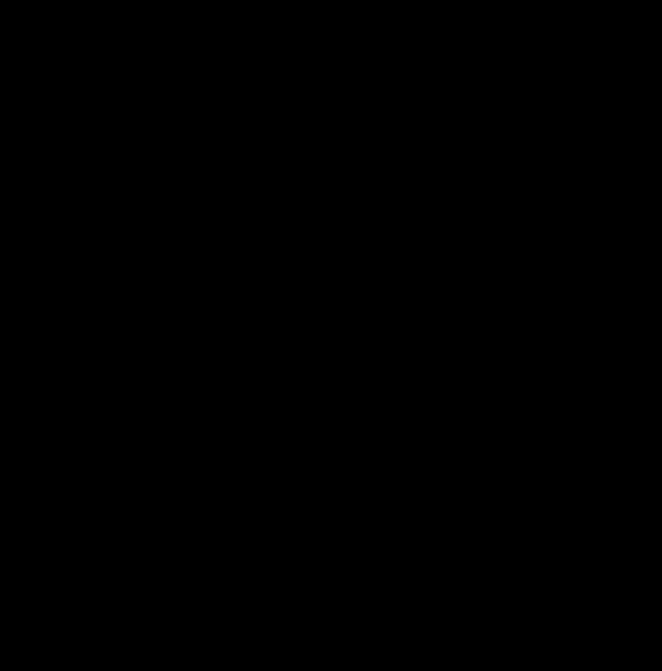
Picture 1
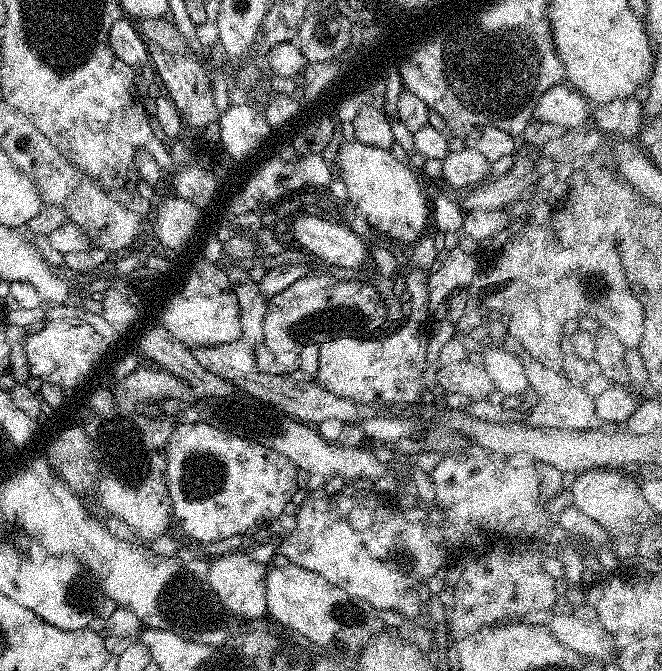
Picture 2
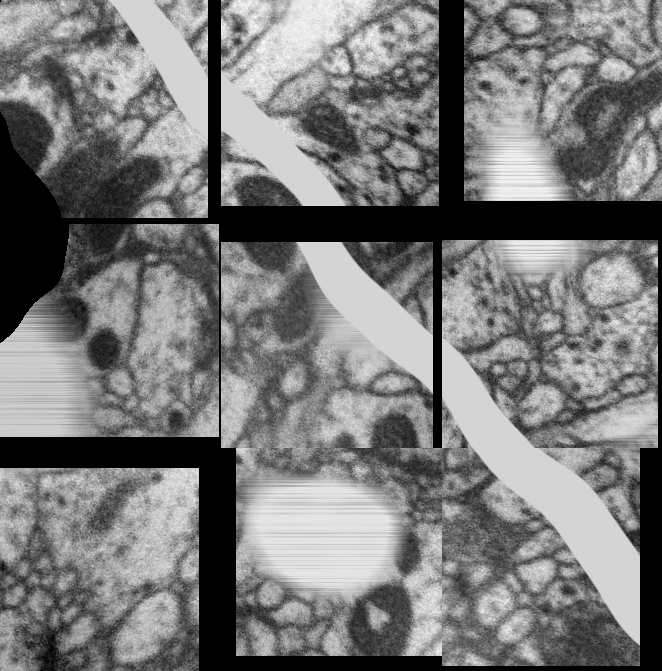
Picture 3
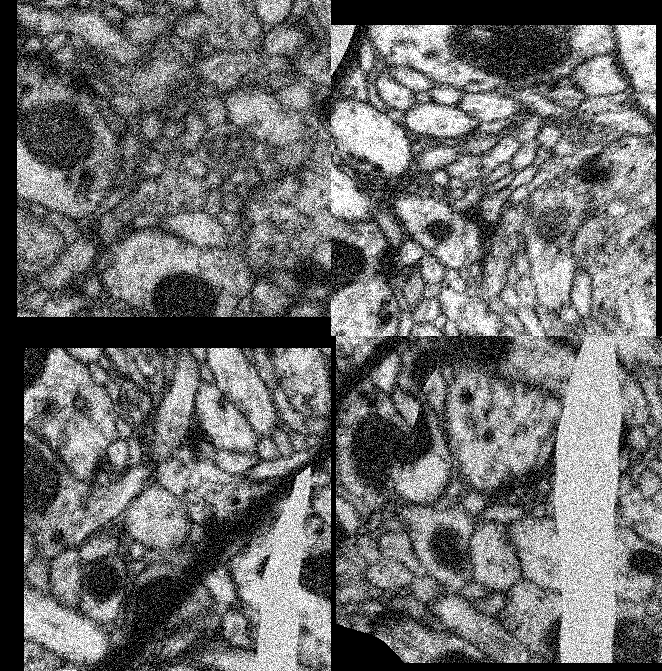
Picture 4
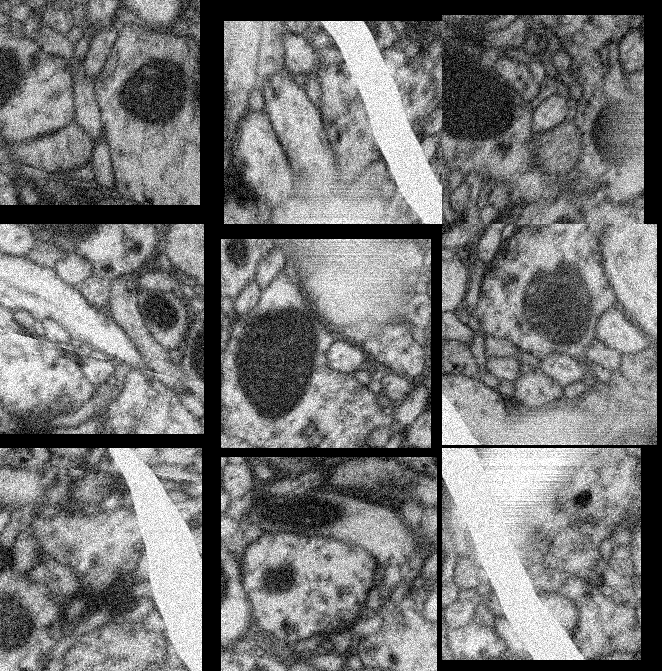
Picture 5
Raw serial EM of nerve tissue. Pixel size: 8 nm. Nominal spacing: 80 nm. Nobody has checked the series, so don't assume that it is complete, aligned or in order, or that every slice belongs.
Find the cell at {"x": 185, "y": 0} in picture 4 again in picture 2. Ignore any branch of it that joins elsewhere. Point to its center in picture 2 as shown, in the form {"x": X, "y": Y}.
{"x": 506, "y": 369}

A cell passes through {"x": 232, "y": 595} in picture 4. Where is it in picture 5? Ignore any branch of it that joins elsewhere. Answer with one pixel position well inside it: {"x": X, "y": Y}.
{"x": 86, "y": 111}

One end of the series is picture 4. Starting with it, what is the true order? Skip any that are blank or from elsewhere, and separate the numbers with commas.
4, 5, 2, 3

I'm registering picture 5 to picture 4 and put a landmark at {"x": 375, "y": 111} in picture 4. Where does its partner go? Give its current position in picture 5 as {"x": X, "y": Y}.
{"x": 486, "y": 386}

